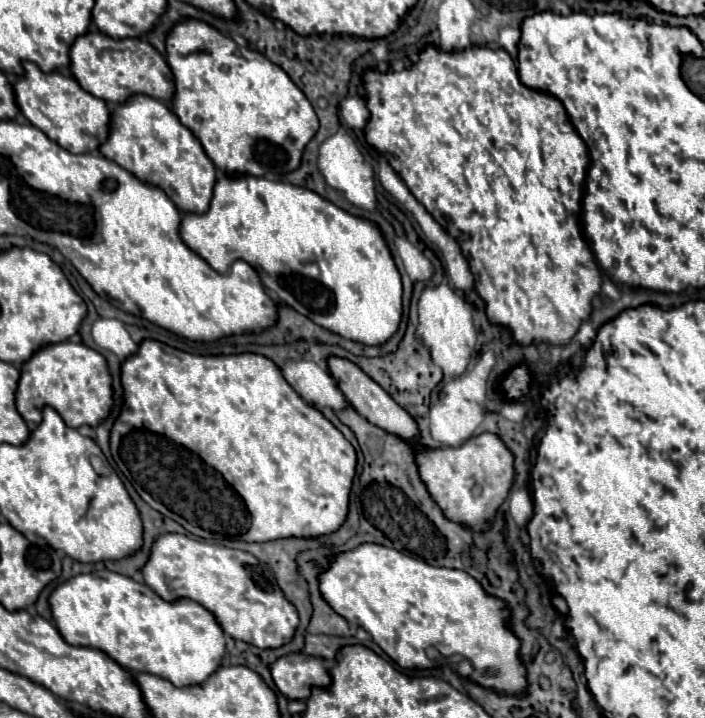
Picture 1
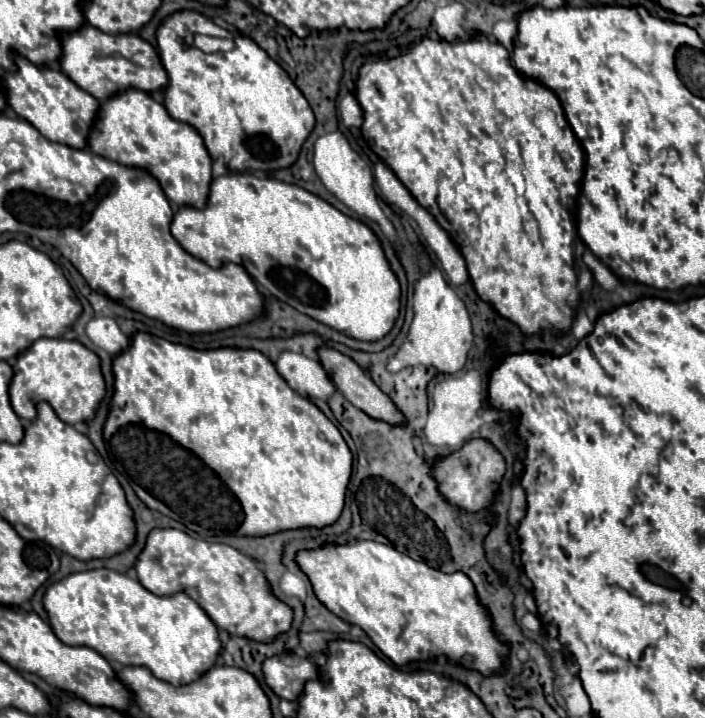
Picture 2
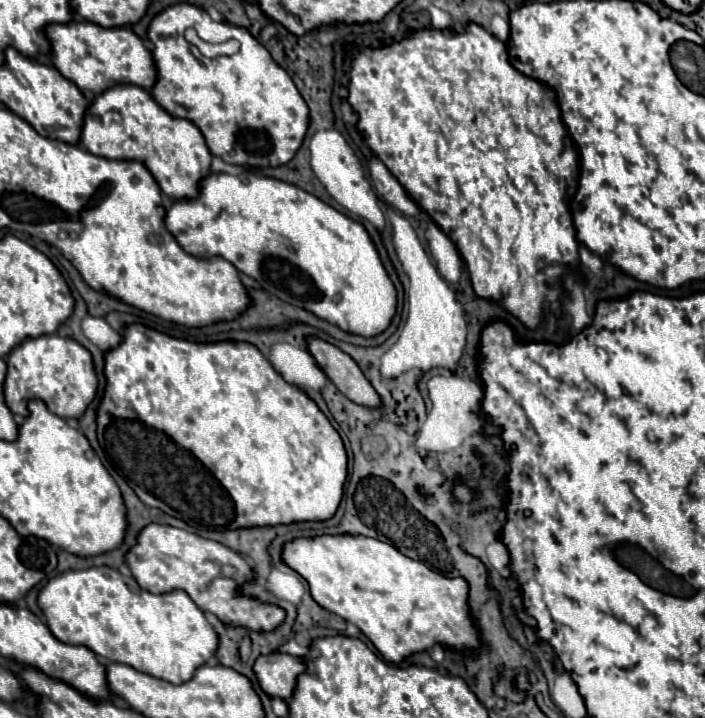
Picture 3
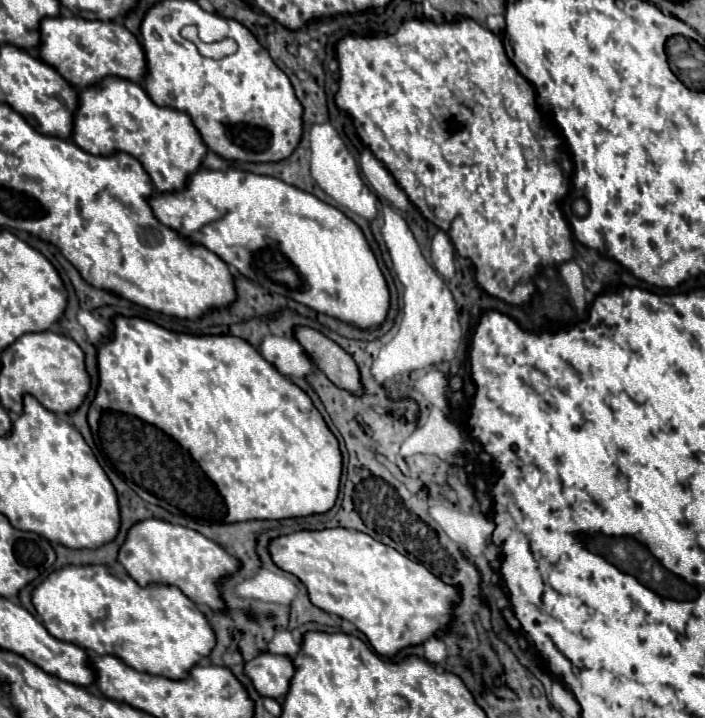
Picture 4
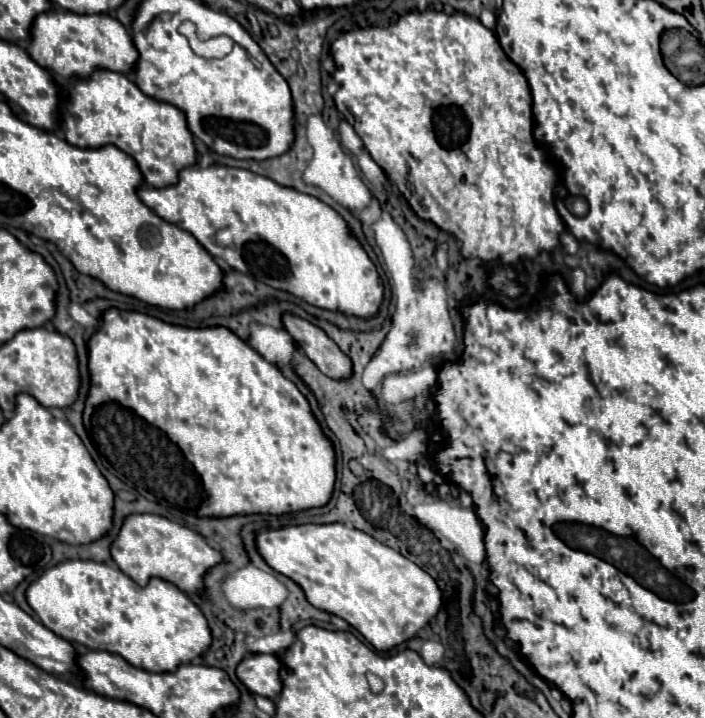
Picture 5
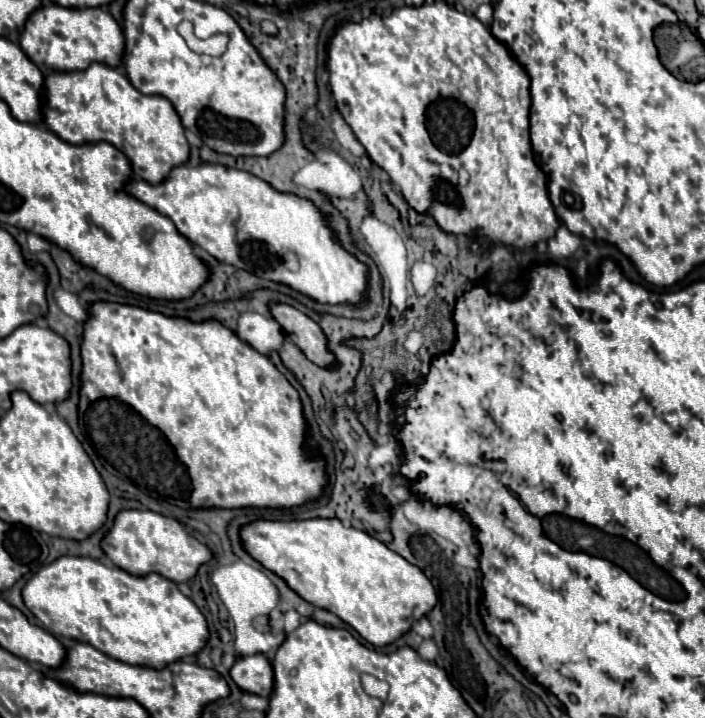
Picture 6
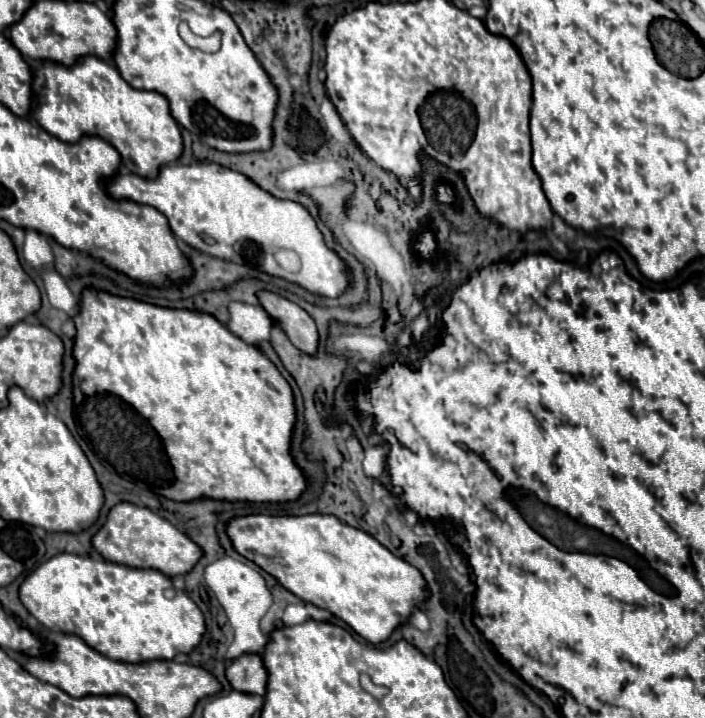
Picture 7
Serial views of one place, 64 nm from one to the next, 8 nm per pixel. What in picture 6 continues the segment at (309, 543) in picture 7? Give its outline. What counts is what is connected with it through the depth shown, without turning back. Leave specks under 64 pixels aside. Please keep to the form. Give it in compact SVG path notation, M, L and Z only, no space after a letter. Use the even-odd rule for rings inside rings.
M310 518L310 520L254 520L240 528L244 550L264 568L280 576L300 598L324 608L346 624L350 624L372 646L386 646L402 632L412 628L412 622L428 614L436 604L436 590L424 572L406 562L400 554L386 548L370 534L344 526L338 518Z

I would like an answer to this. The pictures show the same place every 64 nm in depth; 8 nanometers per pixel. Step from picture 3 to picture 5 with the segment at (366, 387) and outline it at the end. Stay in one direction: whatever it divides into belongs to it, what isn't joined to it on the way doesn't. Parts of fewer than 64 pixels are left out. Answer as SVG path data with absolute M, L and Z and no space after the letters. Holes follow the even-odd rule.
M282 314L282 324L288 330L288 334L294 338L294 342L300 346L300 350L330 378L348 378L352 374L352 362L348 356L344 356L338 346L326 336L322 328L316 324L292 314Z

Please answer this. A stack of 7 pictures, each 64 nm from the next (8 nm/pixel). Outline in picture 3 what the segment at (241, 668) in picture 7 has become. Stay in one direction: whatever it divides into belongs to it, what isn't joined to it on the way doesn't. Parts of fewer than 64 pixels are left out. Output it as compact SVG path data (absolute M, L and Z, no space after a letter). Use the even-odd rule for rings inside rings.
M268 654L254 662L254 674L260 688L274 698L290 698L296 686L296 676L304 672L304 662L290 654Z

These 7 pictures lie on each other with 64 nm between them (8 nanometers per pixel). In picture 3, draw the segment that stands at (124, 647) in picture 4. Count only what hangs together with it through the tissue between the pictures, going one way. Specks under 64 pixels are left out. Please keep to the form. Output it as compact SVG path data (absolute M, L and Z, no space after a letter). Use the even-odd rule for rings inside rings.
M86 568L86 570L66 570L50 578L38 592L38 606L46 616L50 632L64 644L86 646L94 654L110 660L128 664L146 672L150 676L162 678L172 684L188 682L196 668L214 656L218 648L218 636L212 624L206 620L204 612L190 600L184 590L172 590L166 594L152 594L142 590L132 576L124 576L114 568Z

